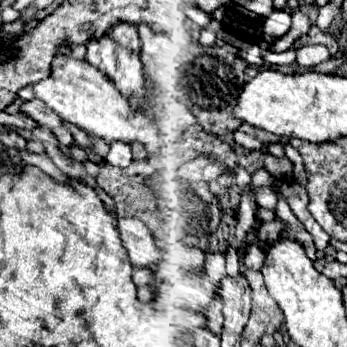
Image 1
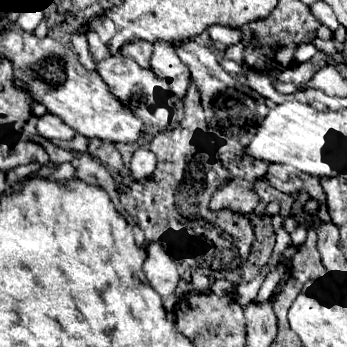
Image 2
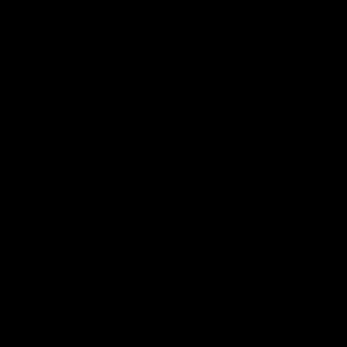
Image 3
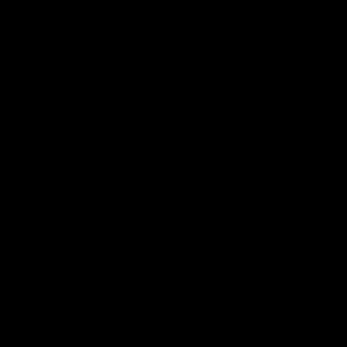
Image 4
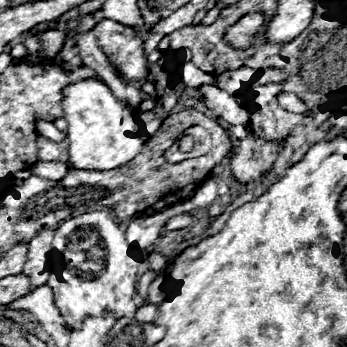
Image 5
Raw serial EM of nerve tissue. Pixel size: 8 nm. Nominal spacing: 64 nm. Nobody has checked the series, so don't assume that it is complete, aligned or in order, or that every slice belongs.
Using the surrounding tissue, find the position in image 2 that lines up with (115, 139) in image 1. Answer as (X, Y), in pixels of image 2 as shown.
(136, 149)

